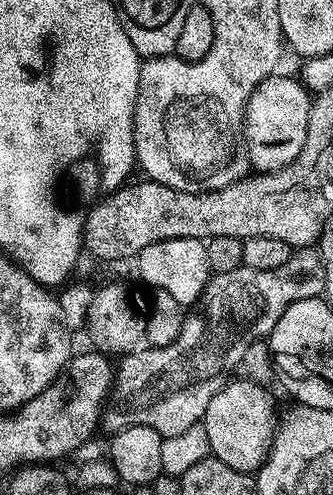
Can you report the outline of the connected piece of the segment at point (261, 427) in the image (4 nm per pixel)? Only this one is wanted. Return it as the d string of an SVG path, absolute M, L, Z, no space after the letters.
M232 379L222 387L222 391L218 391L218 395L214 395L214 399L210 399L210 407L206 407L204 412L202 424L206 439L210 439L209 454L239 473L255 474L272 449L278 413L276 417L276 401L268 392L263 385Z

